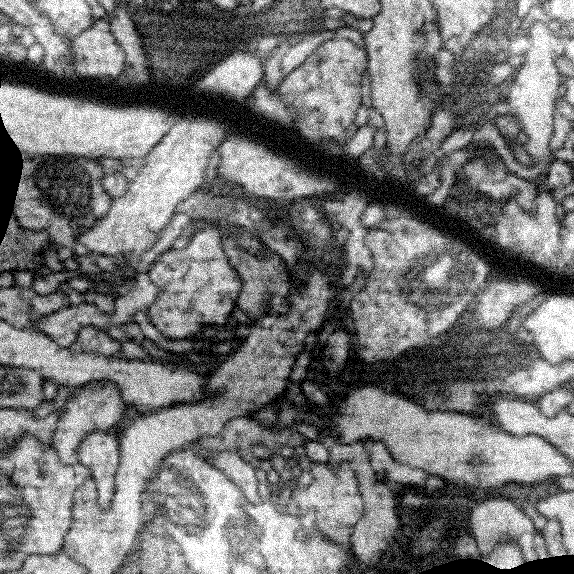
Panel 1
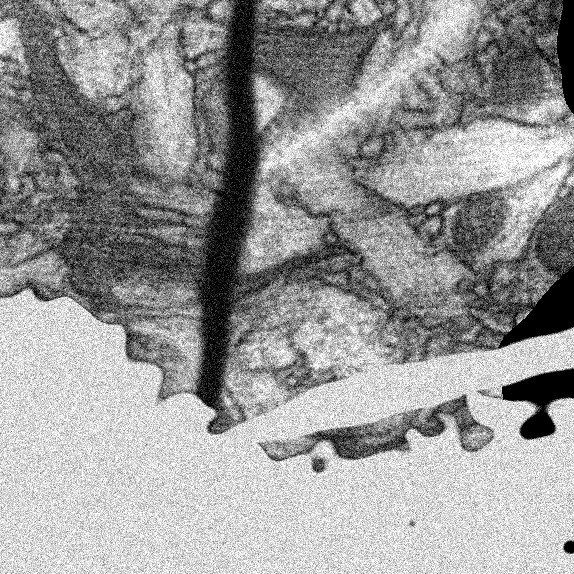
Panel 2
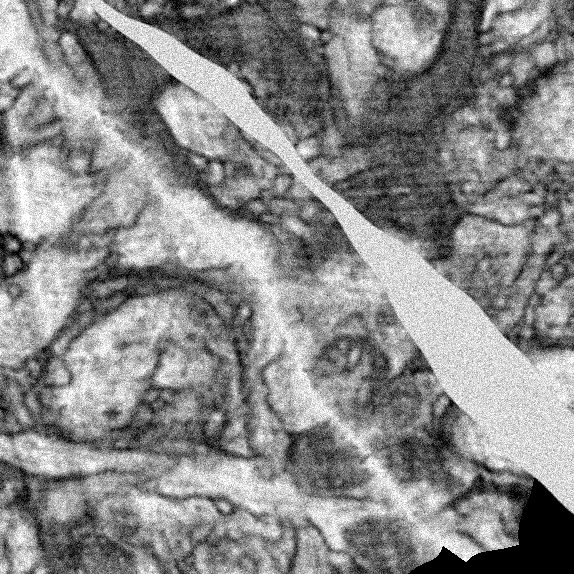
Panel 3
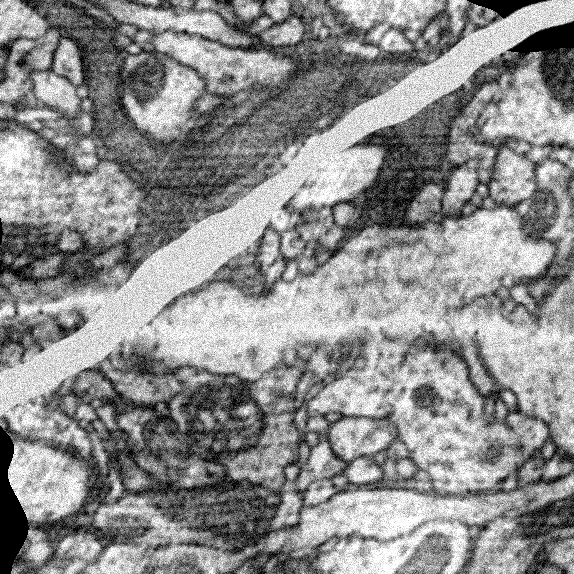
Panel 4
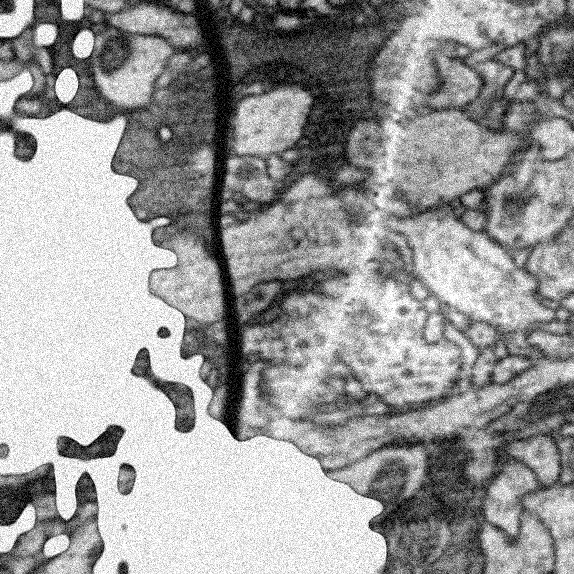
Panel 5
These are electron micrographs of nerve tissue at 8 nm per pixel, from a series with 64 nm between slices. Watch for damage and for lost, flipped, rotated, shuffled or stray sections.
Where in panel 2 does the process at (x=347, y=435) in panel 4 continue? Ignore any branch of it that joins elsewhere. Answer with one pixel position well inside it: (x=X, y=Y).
(x=266, y=347)

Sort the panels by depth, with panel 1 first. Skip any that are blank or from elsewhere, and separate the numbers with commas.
1, 2, 3, 5, 4

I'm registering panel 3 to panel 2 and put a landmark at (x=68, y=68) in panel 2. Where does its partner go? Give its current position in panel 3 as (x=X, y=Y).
(x=442, y=26)

